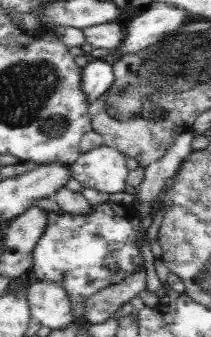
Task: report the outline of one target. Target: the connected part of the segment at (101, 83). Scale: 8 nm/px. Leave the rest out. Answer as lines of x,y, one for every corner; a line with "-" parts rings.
90,59
83,69
82,88
90,103
104,95
113,81
112,65
104,59

